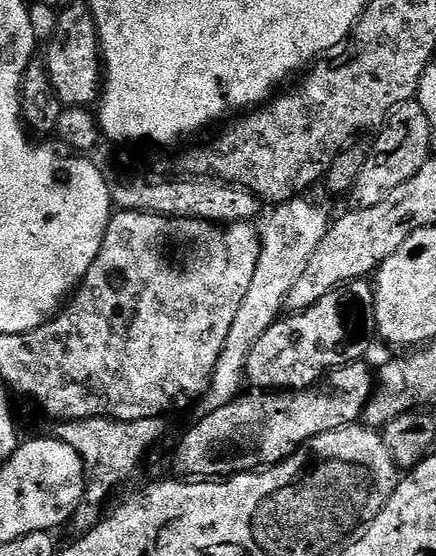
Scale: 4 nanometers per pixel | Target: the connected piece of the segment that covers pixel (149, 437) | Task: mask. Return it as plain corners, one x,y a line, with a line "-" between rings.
105,416
88,418
87,420
63,420
53,426
53,435
72,446
82,459
86,471
86,495
84,502
79,504
77,512
69,521
68,528
74,534
90,532
103,519
101,504
121,486
125,480
134,476
134,471
142,464
142,459
150,452
153,444
162,440
166,432
165,419
140,421
112,420

